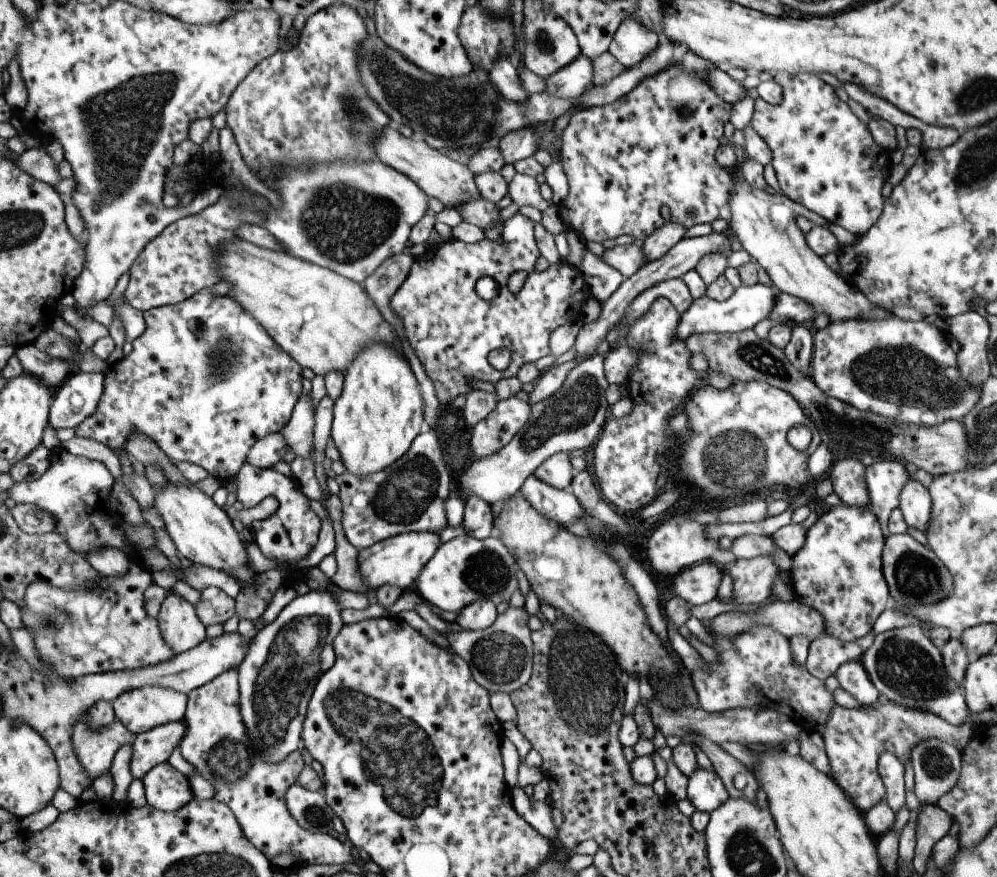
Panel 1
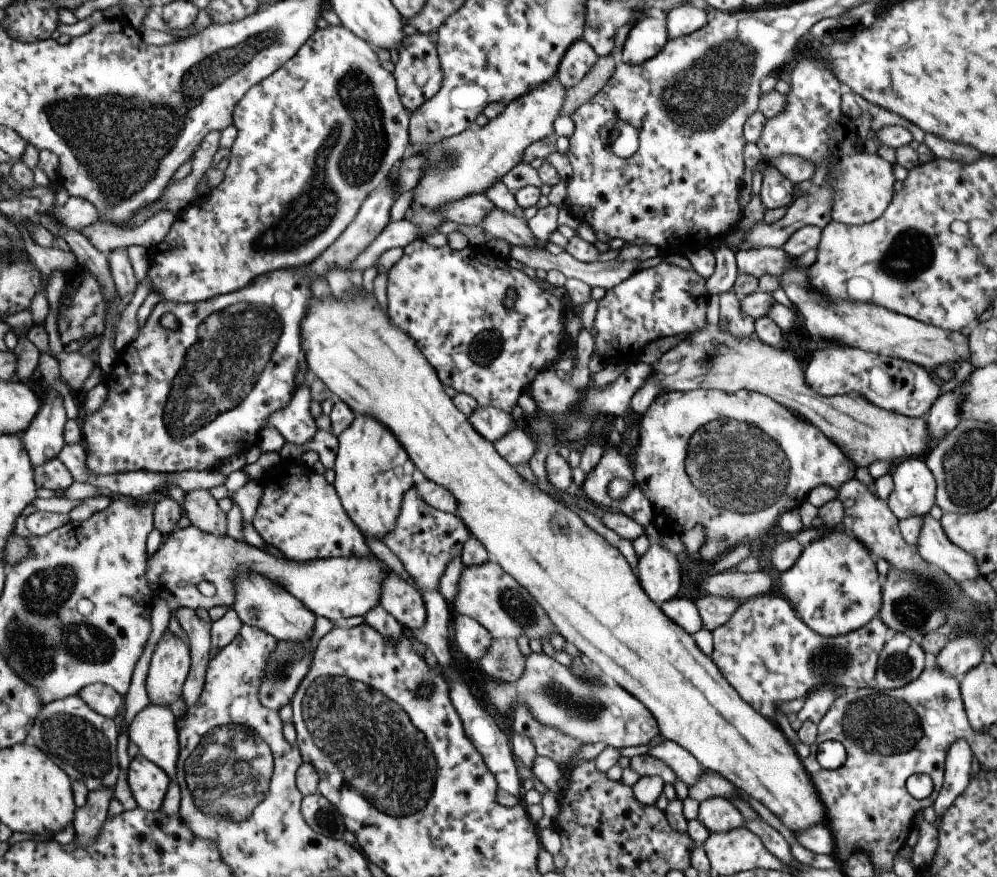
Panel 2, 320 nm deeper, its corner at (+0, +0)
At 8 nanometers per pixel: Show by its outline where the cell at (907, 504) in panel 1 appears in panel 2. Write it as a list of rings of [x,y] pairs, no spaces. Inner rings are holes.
[[[925,514],[921,516],[921,528],[917,534],[916,552],[930,566],[944,574],[950,581],[963,582],[979,577],[977,564],[961,548],[945,537],[939,520]]]

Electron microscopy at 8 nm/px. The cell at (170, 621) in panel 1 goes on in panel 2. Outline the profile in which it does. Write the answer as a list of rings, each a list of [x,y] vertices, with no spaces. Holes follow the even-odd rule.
[[[170,629],[163,633],[152,654],[146,691],[152,705],[170,705],[184,694],[192,670],[189,642]]]

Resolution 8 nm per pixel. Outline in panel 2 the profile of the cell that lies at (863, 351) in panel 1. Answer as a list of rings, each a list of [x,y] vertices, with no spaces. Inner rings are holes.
[[[833,343],[813,351],[803,374],[805,384],[821,396],[859,395],[875,407],[907,417],[925,416],[940,392],[929,372],[917,364]]]

